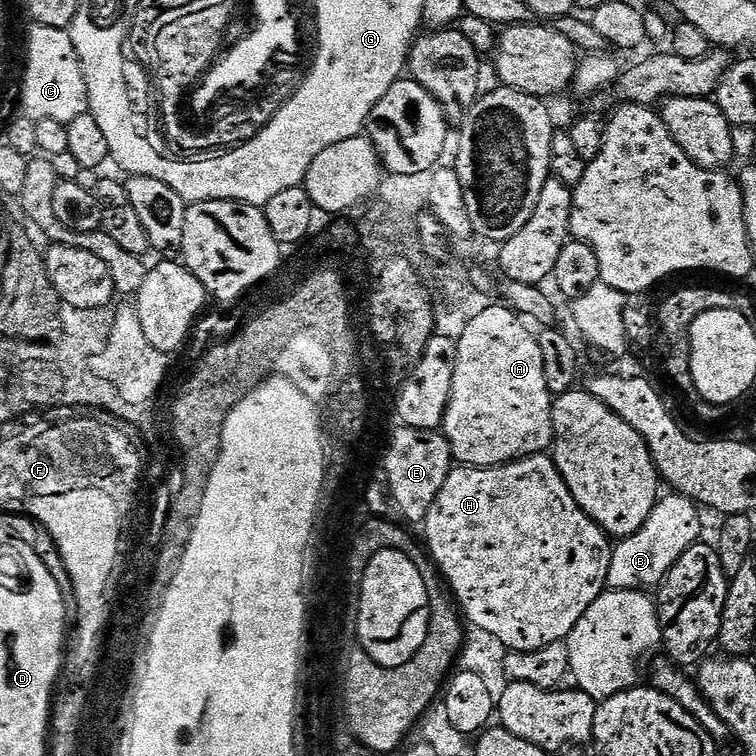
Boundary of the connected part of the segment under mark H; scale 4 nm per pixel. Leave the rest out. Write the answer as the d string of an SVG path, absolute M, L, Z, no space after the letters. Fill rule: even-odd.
M548 454L528 456L525 460L513 460L511 464L499 464L497 468L453 467L430 510L428 519L422 525L422 531L428 535L428 548L432 551L432 556L436 559L441 574L448 579L448 584L452 587L453 594L451 593L451 595L454 597L463 619L471 627L481 627L487 633L493 634L499 642L513 652L538 651L551 644L567 641L574 626L578 626L582 614L586 614L588 607L606 590L608 571L612 561L613 541L608 533L602 531L574 500L574 494L568 489L555 459Z

